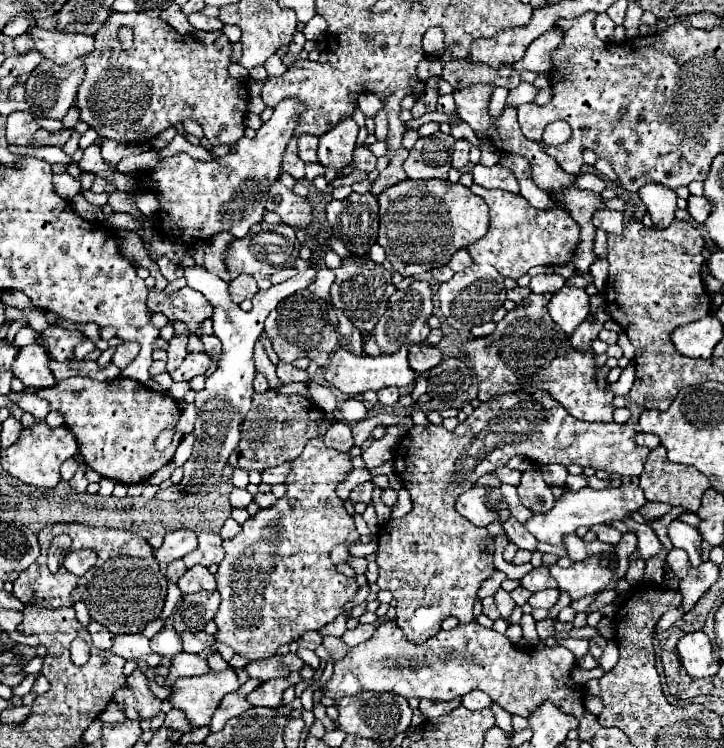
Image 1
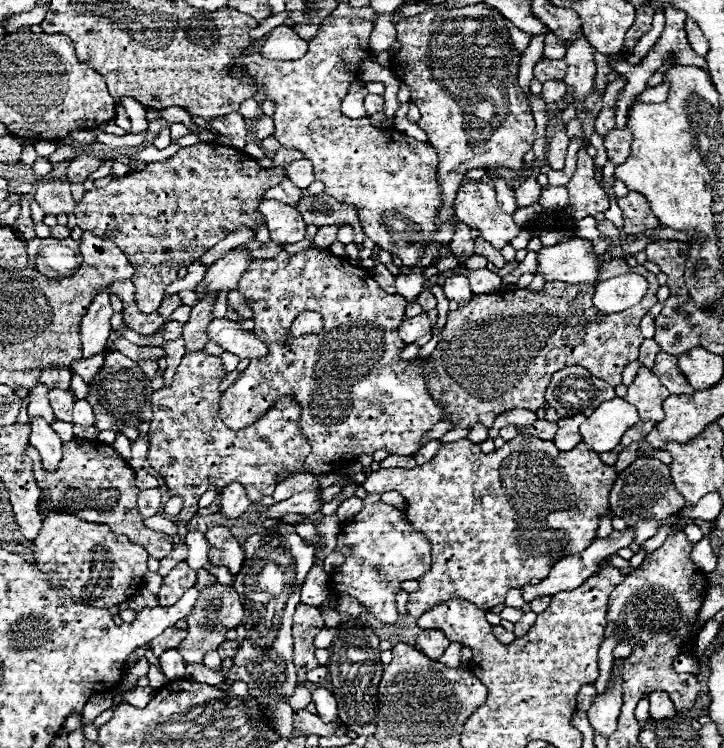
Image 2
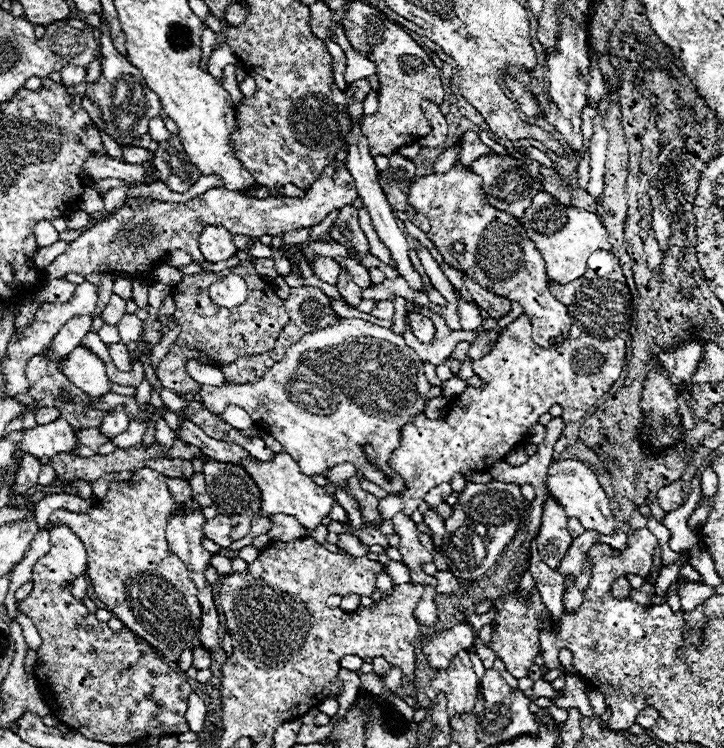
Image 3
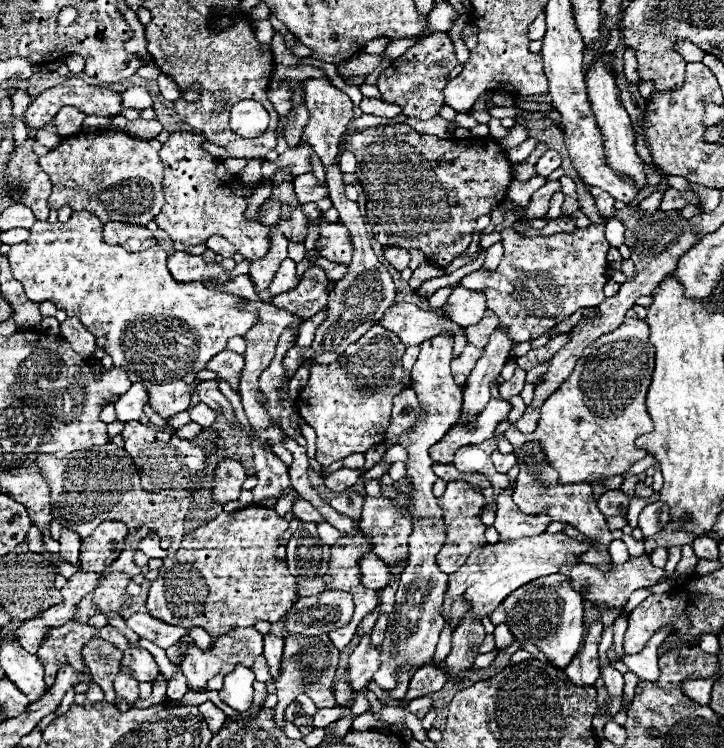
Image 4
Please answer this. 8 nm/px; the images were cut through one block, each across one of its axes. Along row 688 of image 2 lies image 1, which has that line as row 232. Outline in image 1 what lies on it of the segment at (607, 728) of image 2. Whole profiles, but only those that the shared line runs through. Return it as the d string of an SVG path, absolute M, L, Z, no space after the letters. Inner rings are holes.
M596 210L592 224L608 234L620 234L624 228L624 216L622 212L614 212L614 210Z

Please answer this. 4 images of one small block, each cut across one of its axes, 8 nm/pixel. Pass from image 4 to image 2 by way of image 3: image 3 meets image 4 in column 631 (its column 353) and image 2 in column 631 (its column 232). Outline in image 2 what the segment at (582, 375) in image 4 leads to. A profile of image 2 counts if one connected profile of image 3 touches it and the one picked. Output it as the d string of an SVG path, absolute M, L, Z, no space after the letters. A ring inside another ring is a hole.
M640 368L632 386L628 386L628 394L624 400L628 400L632 406L638 408L638 414L644 422L660 422L664 420L662 402L670 396L670 392L660 384L660 380L652 374L650 368Z

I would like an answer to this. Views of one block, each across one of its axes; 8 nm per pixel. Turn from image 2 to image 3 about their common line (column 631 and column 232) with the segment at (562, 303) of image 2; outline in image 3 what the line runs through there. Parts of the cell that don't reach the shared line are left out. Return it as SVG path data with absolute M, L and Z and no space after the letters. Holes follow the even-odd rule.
M244 260L242 264L238 264L230 270L224 270L220 274L210 276L206 272L198 272L192 276L184 276L184 280L174 286L172 298L176 302L174 316L180 326L180 334L174 340L174 344L170 346L168 354L160 360L156 374L158 374L158 380L162 382L162 386L170 388L178 396L200 392L200 384L196 380L192 380L186 372L188 360L196 360L198 364L204 364L204 366L224 368L224 366L232 364L236 358L270 352L274 348L280 332L288 324L288 312L284 308L284 300L280 300L274 294L272 284L266 282L256 272L252 262L248 262L248 260ZM226 274L240 274L244 278L244 282L248 284L248 298L242 306L222 308L210 300L208 286L214 284L216 280L224 278Z

